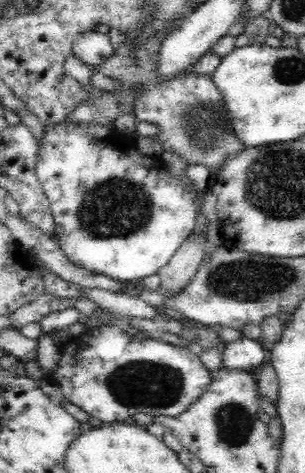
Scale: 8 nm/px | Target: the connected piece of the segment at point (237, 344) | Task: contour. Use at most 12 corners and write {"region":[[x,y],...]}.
{"region":[[245,336],[227,343],[222,367],[254,373],[265,361],[261,342]]}

